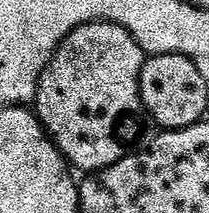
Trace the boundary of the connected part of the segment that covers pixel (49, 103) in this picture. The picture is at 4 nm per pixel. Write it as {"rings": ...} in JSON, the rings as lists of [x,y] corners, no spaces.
{"rings":[[[89,22],[83,26],[77,26],[60,45],[54,58],[46,66],[46,71],[42,73],[42,78],[38,81],[38,97],[36,99],[36,113],[46,133],[49,134],[54,145],[66,157],[67,162],[75,171],[97,172],[116,164],[120,160],[127,158],[129,154],[137,154],[139,150],[147,145],[152,134],[152,123],[142,109],[142,98],[140,96],[140,72],[144,61],[144,52],[138,46],[134,37],[126,31],[123,26],[117,26],[114,22]]]}

